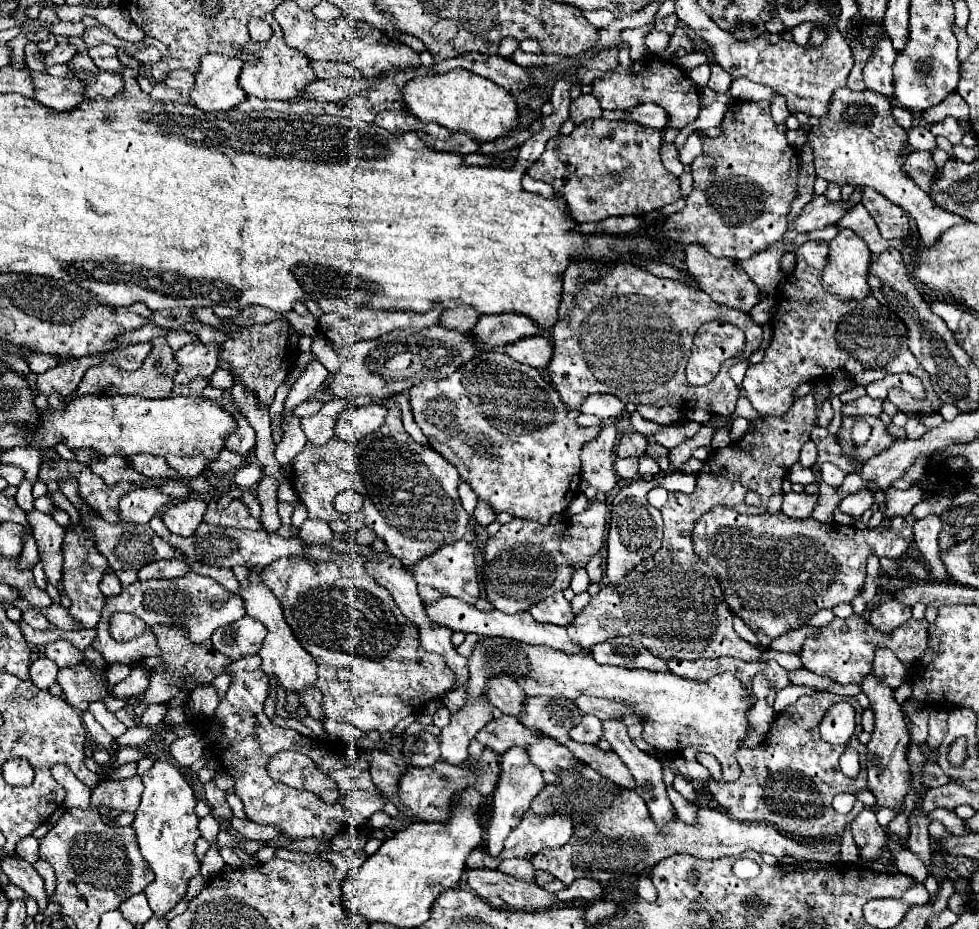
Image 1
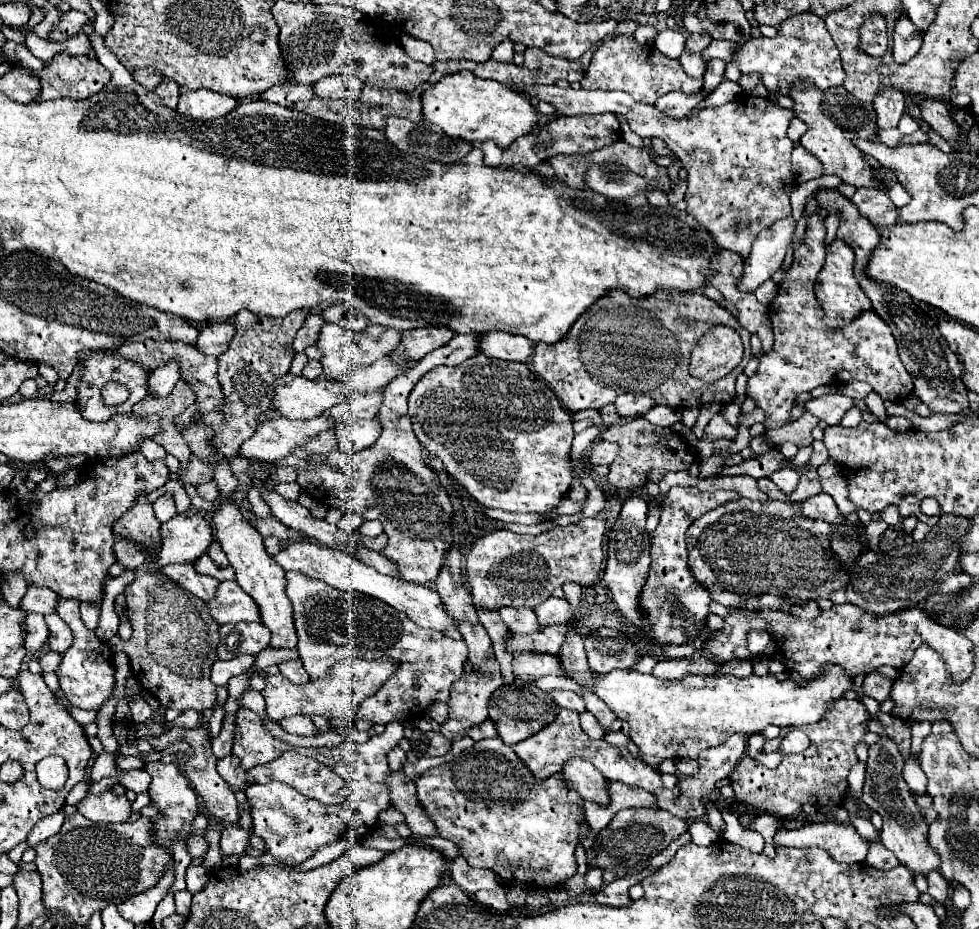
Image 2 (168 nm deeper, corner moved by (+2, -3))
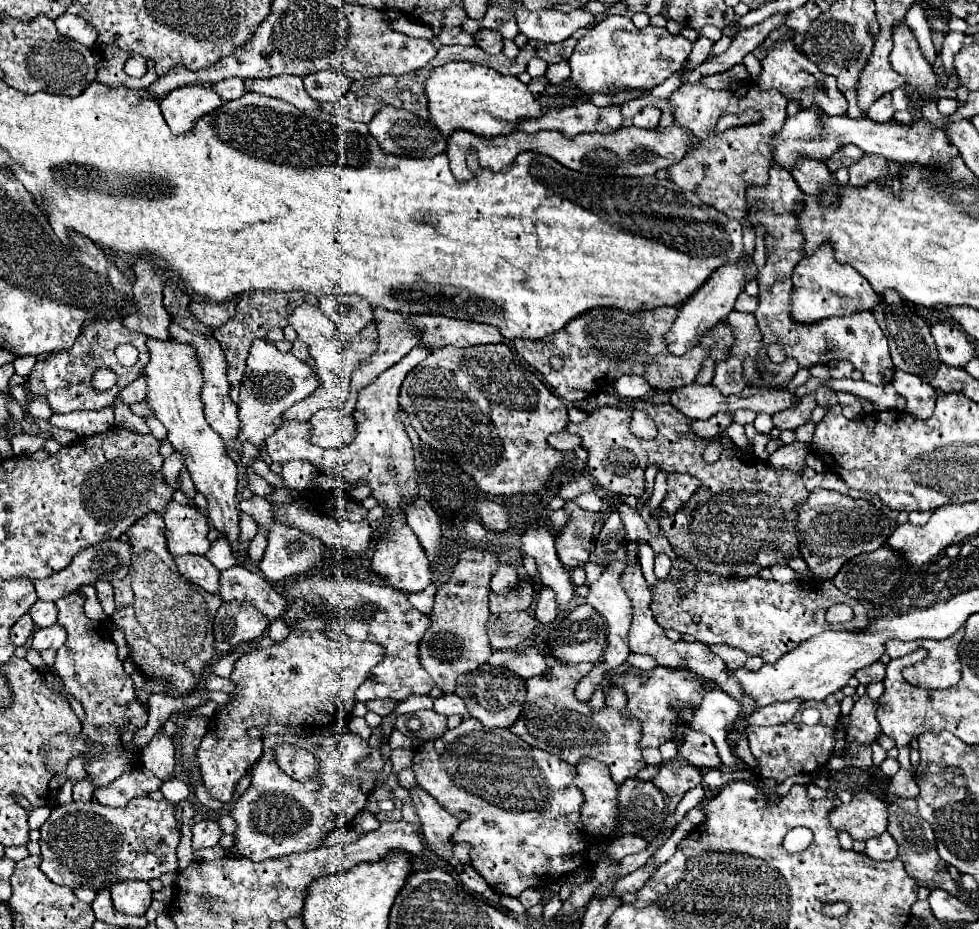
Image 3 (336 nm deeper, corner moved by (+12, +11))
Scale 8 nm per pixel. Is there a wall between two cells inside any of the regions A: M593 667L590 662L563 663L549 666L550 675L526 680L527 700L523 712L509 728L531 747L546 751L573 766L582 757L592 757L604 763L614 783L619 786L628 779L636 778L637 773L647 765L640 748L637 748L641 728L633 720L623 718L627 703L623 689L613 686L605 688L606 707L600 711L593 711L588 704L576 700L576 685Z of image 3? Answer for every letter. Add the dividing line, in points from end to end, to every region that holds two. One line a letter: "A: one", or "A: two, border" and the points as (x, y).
A: one

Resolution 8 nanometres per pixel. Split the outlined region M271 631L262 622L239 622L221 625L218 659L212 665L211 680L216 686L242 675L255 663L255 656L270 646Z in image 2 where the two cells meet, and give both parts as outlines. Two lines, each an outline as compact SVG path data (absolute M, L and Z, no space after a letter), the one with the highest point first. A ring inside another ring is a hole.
M239 622L221 625L217 648L218 659L239 655L256 656L270 646L271 631L262 622Z
M239 655L229 660L217 659L212 665L211 680L216 686L227 685L231 677L246 673L253 663L255 656L252 655Z

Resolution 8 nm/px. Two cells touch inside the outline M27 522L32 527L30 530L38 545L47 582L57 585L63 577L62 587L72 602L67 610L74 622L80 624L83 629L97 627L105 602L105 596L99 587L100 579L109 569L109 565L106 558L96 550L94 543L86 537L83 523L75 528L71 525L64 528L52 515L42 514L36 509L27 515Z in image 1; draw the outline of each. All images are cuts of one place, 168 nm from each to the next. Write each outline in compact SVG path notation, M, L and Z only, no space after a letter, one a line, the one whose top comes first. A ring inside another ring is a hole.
M36 509L27 515L27 522L32 527L30 530L38 545L47 582L57 585L63 577L62 545L66 527L58 524L52 515L42 514Z
M83 523L75 528L68 525L66 530L62 545L64 578L62 587L72 602L67 610L69 610L74 622L80 624L83 629L93 629L97 627L104 607L105 596L102 594L99 585L100 579L109 569L109 565L106 558L96 550L94 543L86 537Z

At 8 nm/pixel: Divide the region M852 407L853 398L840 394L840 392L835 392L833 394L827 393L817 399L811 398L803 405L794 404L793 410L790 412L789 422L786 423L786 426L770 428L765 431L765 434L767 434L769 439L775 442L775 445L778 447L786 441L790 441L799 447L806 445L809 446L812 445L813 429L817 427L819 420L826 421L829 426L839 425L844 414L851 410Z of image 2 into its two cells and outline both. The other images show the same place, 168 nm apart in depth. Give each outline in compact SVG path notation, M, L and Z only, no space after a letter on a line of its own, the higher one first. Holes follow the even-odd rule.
M840 392L833 394L827 393L818 397L811 398L802 404L794 404L790 412L789 422L800 419L803 412L815 415L818 420L826 421L829 426L839 425L844 414L853 407L853 398L847 397Z
M803 412L800 419L786 423L786 426L770 428L765 431L765 434L778 447L786 441L790 441L799 447L809 446L812 445L813 429L817 427L818 421L815 415Z

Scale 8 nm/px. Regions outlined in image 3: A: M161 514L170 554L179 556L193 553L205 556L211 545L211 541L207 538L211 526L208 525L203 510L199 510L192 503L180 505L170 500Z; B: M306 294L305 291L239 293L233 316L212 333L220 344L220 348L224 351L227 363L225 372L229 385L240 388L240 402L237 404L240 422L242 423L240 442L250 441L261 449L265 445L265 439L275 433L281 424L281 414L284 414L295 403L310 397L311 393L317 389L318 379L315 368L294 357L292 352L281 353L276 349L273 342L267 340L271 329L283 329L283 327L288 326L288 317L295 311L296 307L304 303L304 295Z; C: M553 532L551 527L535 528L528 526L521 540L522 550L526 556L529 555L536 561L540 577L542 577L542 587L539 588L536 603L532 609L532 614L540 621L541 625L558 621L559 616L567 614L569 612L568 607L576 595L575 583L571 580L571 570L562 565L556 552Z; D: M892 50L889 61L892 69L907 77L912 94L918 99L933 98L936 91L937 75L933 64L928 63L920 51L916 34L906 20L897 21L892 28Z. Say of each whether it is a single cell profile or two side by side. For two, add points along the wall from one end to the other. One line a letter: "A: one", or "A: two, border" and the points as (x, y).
A: one
B: two, border (266, 340), (255, 339), (251, 343), (245, 360), (246, 371), (239, 386)
C: two, border (542, 587), (544, 585), (547, 586), (554, 594), (558, 616)
D: one

